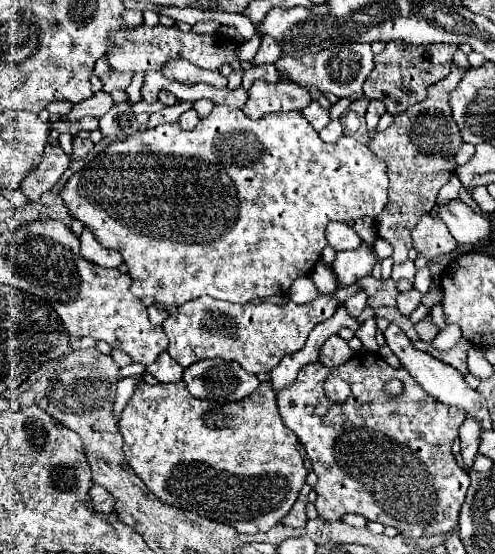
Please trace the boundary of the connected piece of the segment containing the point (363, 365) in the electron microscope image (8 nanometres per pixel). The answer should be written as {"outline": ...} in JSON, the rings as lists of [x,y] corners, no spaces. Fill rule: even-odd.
{"outline":[[[361,351],[361,355],[353,355],[347,363],[339,367],[325,367],[323,363],[309,363],[305,365],[295,385],[283,389],[277,395],[279,413],[285,425],[299,437],[303,443],[307,457],[311,461],[313,471],[317,473],[319,481],[315,485],[317,493],[317,513],[329,521],[341,521],[349,513],[357,513],[367,517],[369,521],[379,521],[385,527],[391,525],[399,529],[405,537],[423,537],[423,535],[437,535],[449,533],[457,529],[459,509],[465,501],[465,493],[469,489],[469,475],[463,471],[455,455],[451,453],[451,445],[457,437],[457,431],[465,419],[465,415],[455,409],[439,403],[431,395],[423,393],[423,389],[415,383],[405,367],[391,367],[379,353]],[[329,375],[341,377],[351,387],[351,397],[335,405],[325,397],[323,385]],[[389,379],[399,379],[405,385],[403,395],[389,397],[383,391],[383,385]]]}

